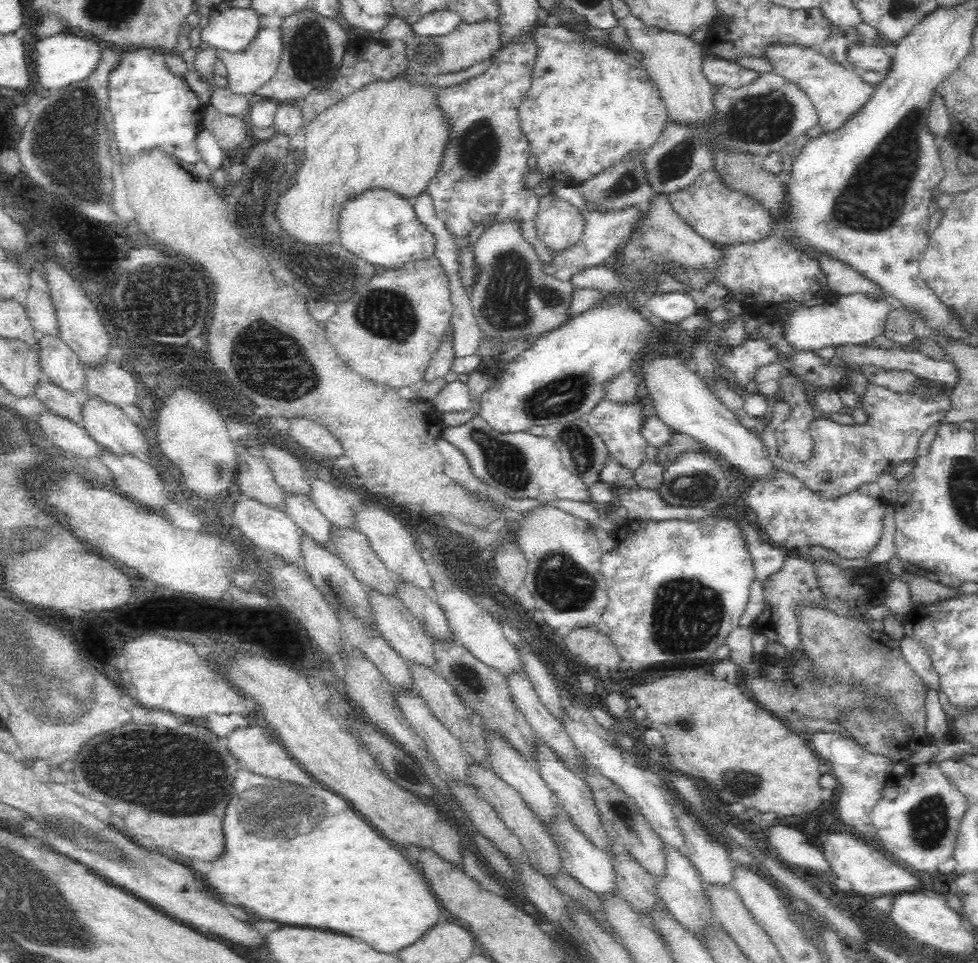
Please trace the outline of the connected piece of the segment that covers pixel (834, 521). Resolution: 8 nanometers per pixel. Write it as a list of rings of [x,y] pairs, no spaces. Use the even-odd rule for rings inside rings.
[[[770,468],[764,476],[756,478],[752,488],[748,488],[742,496],[748,504],[748,512],[752,514],[756,528],[762,530],[768,542],[784,548],[788,556],[808,560],[812,546],[834,550],[840,558],[866,558],[880,542],[884,532],[882,520],[890,506],[878,488],[878,482],[874,480],[862,482],[840,498],[822,500],[794,474],[780,468]]]

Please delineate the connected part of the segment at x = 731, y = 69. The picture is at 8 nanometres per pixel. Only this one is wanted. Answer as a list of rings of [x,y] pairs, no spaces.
[[[708,58],[704,60],[702,72],[706,76],[706,80],[714,86],[728,86],[728,88],[748,88],[752,86],[756,80],[762,78],[760,72],[756,72],[754,68],[742,66],[738,62],[728,62],[728,60],[716,60],[716,58]]]

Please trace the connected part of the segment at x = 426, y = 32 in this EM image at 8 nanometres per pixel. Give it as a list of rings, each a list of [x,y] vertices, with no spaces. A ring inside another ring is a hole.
[[[438,8],[438,10],[424,14],[416,22],[412,22],[410,32],[412,32],[412,36],[438,36],[438,34],[452,32],[460,22],[462,20],[454,10]]]

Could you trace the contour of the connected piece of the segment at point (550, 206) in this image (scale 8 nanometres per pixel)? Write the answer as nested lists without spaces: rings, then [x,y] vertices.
[[[554,186],[540,198],[538,212],[534,216],[534,228],[538,240],[550,250],[564,250],[576,244],[586,228],[586,216],[578,206],[560,198]]]

